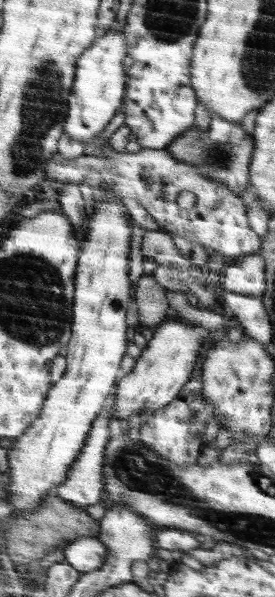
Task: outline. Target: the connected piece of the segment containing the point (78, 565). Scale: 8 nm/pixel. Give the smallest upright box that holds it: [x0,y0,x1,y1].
[63,535,110,573]

